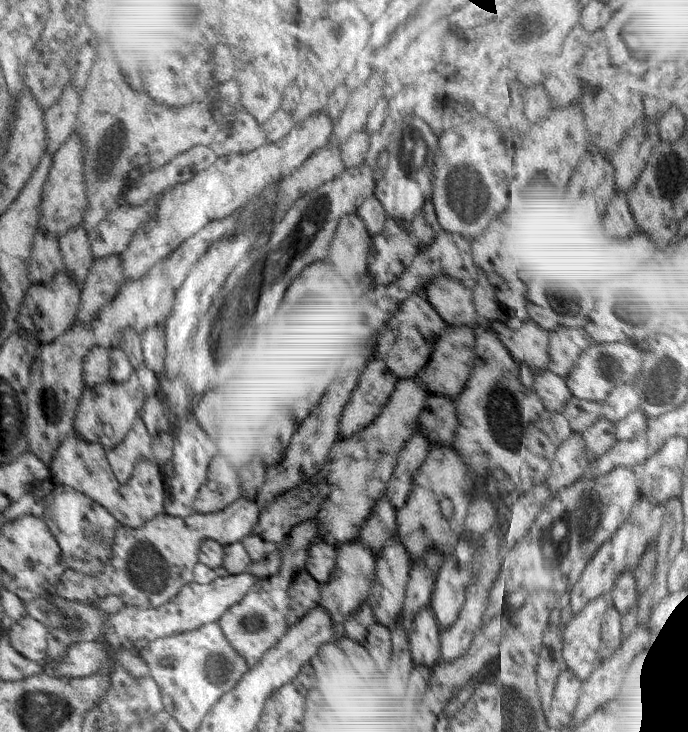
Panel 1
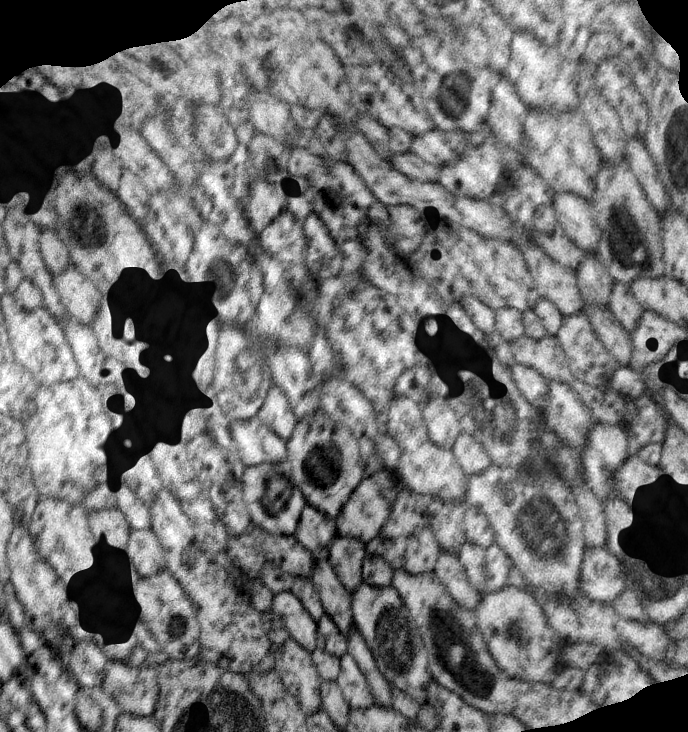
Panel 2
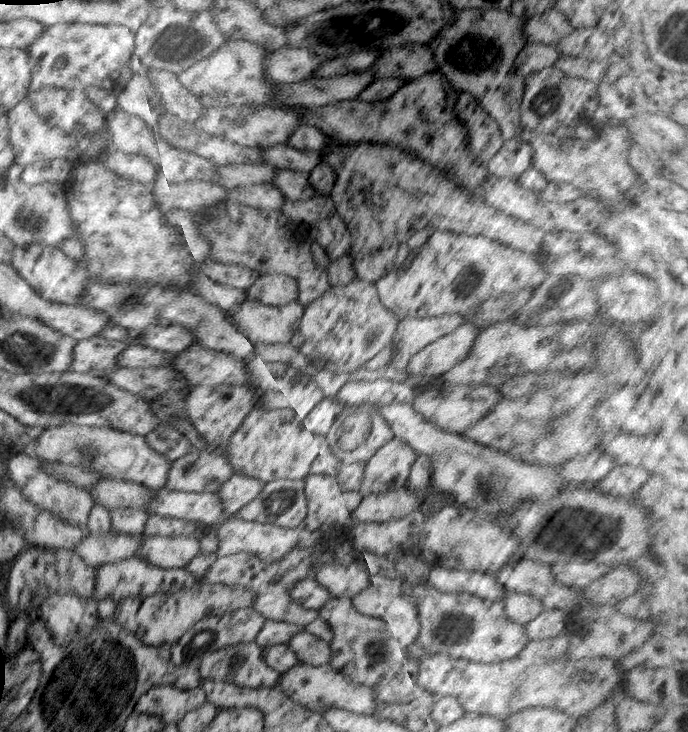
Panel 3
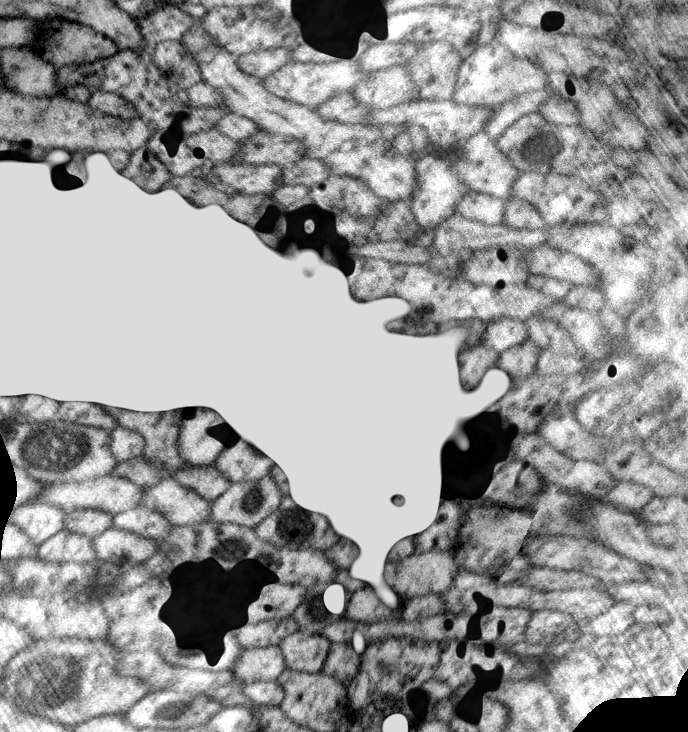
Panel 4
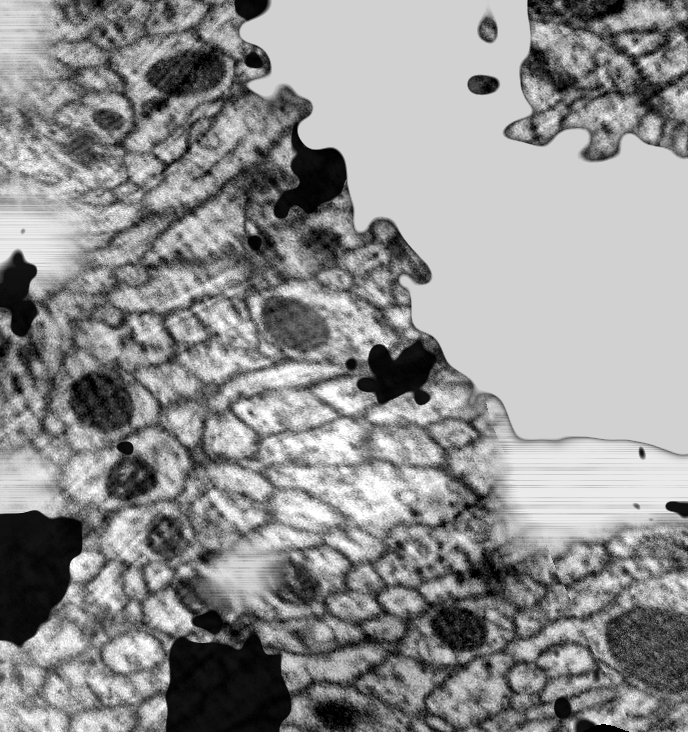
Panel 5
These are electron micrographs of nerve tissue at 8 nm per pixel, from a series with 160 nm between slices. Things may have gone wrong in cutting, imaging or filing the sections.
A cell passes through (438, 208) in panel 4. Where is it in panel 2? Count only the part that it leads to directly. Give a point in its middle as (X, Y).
(475, 174)

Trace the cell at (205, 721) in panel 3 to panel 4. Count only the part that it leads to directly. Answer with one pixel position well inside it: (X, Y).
(234, 725)

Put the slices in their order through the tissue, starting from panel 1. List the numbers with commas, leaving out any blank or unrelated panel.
1, 5, 3, 2, 4

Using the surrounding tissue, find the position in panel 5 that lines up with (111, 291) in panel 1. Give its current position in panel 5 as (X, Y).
(293, 102)

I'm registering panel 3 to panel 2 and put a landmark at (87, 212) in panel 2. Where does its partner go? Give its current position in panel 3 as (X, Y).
(580, 520)

